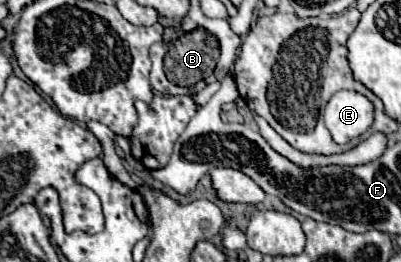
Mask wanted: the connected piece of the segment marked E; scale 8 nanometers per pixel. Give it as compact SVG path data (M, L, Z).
M339 90L329 98L323 120L331 138L337 144L347 144L371 128L373 104L359 92Z

